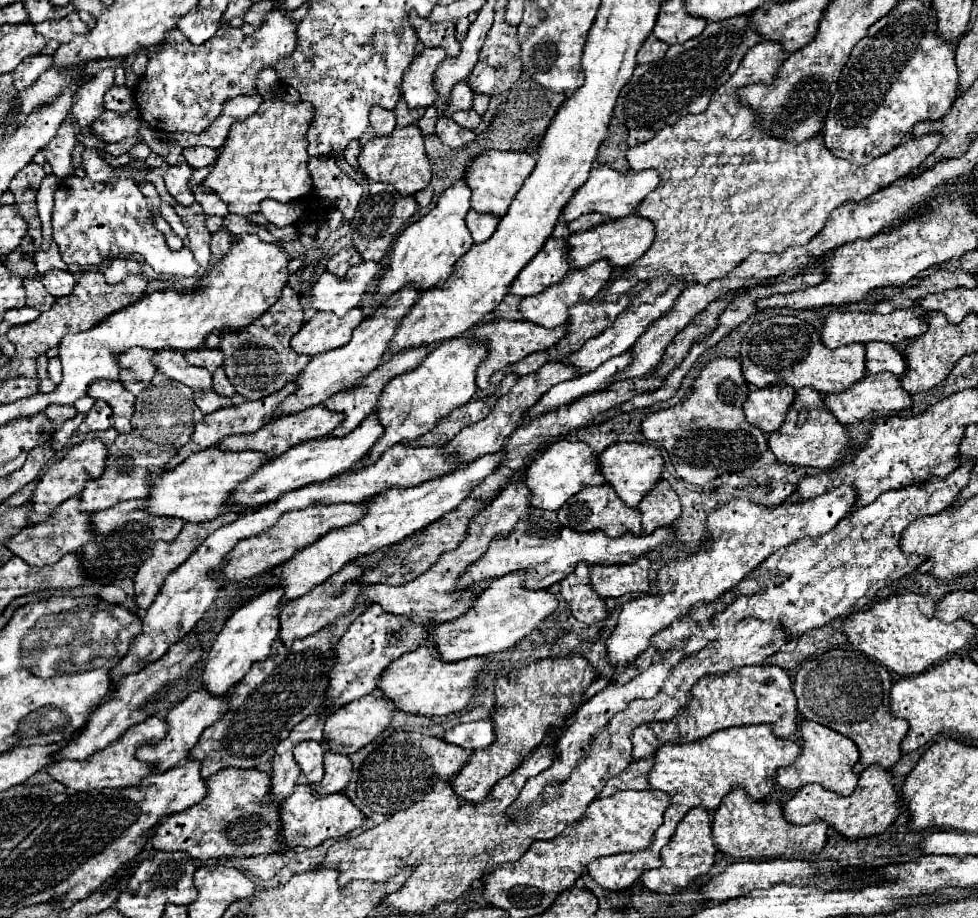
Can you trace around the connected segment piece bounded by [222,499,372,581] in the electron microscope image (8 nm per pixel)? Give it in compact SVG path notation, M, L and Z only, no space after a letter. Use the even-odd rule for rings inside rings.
M372 499L364 503L338 503L338 505L328 505L328 507L318 507L318 509L302 509L302 511L290 511L278 519L278 523L266 531L258 533L254 537L242 539L236 549L226 557L222 571L226 575L226 581L242 581L248 577L254 577L258 573L264 573L288 559L292 559L300 549L316 543L320 537L324 537L332 529L342 529L348 527L350 523L356 523L362 519L366 513L366 507L370 505Z

